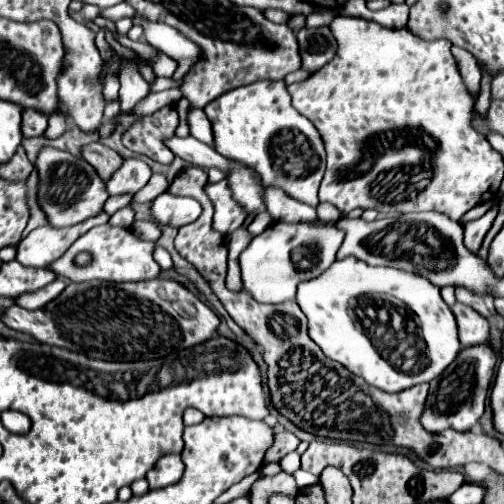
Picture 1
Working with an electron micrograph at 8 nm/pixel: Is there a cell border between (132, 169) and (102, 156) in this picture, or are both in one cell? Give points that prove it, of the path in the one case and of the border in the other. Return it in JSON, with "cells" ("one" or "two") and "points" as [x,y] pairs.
{"cells":"two","points":[[105,182],[108,182],[110,180],[110,177],[112,177],[112,175],[114,175],[114,173],[123,165],[124,158]]}

